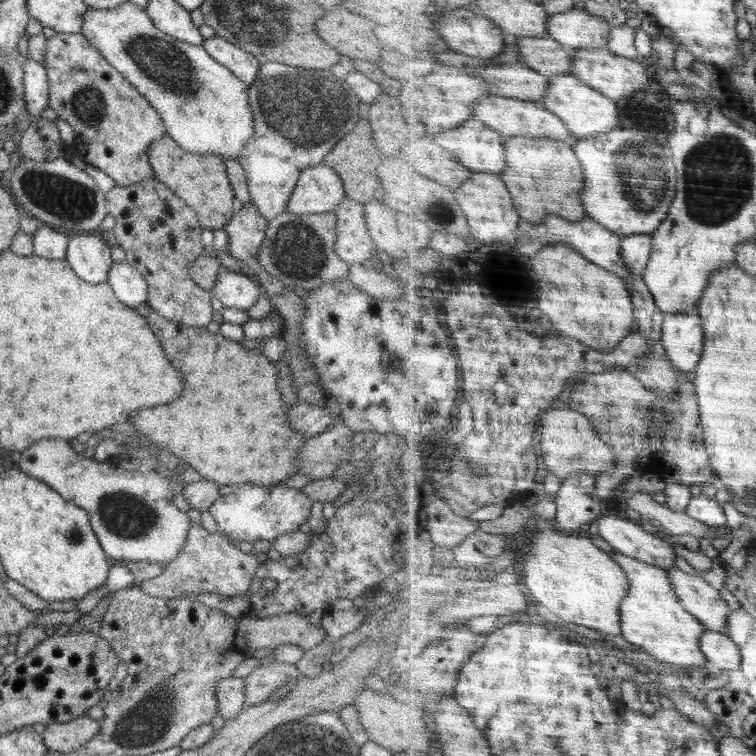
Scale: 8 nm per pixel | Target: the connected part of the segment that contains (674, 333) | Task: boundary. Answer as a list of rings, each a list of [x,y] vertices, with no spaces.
[[[699,306],[687,314],[665,316],[662,344],[666,356],[681,372],[696,373],[706,344],[706,327]]]

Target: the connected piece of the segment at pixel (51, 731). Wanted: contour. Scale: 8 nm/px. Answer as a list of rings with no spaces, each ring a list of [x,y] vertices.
[[[84,714],[65,723],[47,724],[41,735],[49,750],[70,753],[84,748],[98,732],[100,721]]]

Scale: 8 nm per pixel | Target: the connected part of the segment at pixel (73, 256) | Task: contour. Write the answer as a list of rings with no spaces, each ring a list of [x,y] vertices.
[[[92,233],[69,239],[65,259],[74,273],[90,284],[107,282],[112,266],[111,247]]]

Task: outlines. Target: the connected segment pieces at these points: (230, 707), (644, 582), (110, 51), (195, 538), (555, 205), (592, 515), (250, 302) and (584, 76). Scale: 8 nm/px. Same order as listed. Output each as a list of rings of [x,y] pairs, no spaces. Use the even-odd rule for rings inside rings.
[[[234,676],[220,678],[216,686],[216,701],[218,701],[218,714],[223,719],[234,718],[236,714],[240,714],[248,706],[244,679]]]
[[[620,551],[613,552],[612,557],[624,567],[632,583],[631,593],[623,602],[624,638],[632,644],[639,645],[667,666],[706,666],[709,660],[702,644],[703,636],[709,628],[680,601],[667,570]]]
[[[130,1],[108,10],[89,7],[84,12],[80,33],[104,55],[110,65],[126,77],[135,90],[146,97],[148,103],[158,111],[166,134],[184,150],[192,154],[216,154],[228,160],[237,160],[242,154],[248,138],[254,134],[254,114],[248,103],[248,86],[228,68],[216,62],[202,45],[188,44],[158,30],[145,9]]]
[[[194,517],[180,554],[163,566],[163,572],[158,577],[142,581],[142,590],[156,598],[175,599],[183,594],[210,593],[230,599],[247,592],[258,568],[255,551],[242,552],[219,532],[206,531]]]
[[[512,138],[508,140],[508,164],[510,168],[502,174],[504,182],[516,198],[516,206],[530,222],[540,224],[546,216],[558,215],[580,222],[588,217],[583,203],[586,190],[586,174],[576,149],[566,142],[546,138]]]
[[[584,472],[564,480],[555,501],[558,503],[556,523],[562,534],[586,533],[588,525],[601,518],[602,498],[594,474]]]
[[[222,266],[214,290],[225,308],[247,313],[260,298],[261,291],[255,277],[248,271],[235,272]]]
[[[578,48],[574,50],[575,65],[572,72],[582,81],[587,82],[590,86],[600,90],[609,98],[616,99],[620,102],[626,96],[632,96],[634,92],[644,90],[646,86],[653,84],[650,80],[650,70],[647,65],[636,61],[636,59],[626,58],[612,52],[606,48]]]

